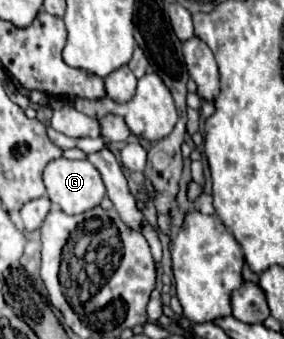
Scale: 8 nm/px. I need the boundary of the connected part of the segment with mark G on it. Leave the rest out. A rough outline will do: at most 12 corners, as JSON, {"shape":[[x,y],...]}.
{"shape":[[57,158],[43,182],[65,214],[83,214],[105,196],[89,160]]}

